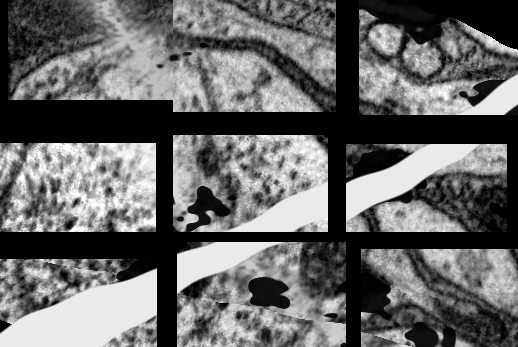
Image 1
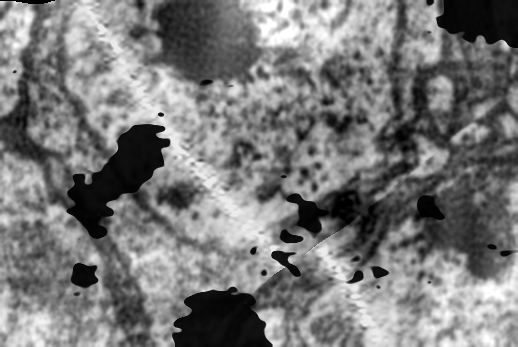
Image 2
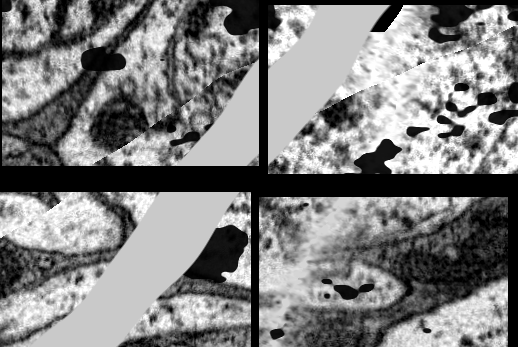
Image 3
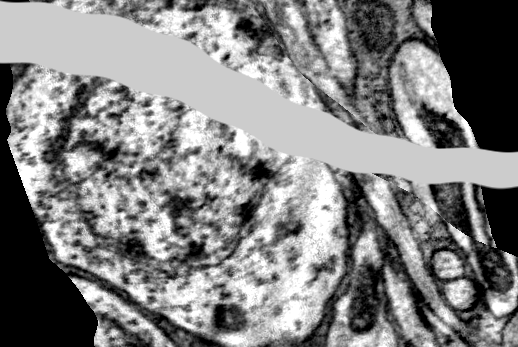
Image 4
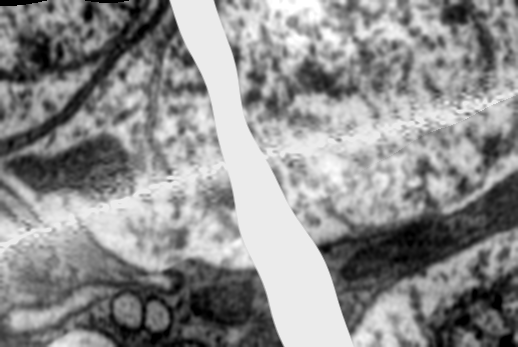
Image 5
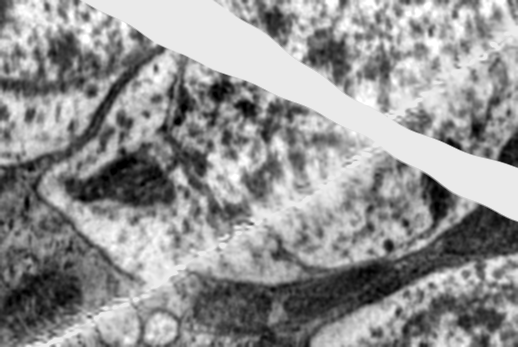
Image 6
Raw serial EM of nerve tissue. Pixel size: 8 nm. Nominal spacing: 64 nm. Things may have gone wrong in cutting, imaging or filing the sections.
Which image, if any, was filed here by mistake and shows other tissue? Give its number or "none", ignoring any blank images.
2

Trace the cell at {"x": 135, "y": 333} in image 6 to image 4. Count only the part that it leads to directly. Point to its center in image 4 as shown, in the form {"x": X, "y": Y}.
{"x": 462, "y": 293}

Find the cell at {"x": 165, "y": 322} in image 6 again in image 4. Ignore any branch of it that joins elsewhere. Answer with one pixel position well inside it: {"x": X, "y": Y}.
{"x": 447, "y": 264}

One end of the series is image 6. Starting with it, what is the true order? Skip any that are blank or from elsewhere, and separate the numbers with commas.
6, 5, 1, 3, 4

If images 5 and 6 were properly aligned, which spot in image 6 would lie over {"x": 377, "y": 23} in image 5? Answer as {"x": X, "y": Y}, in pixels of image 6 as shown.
{"x": 384, "y": 2}

